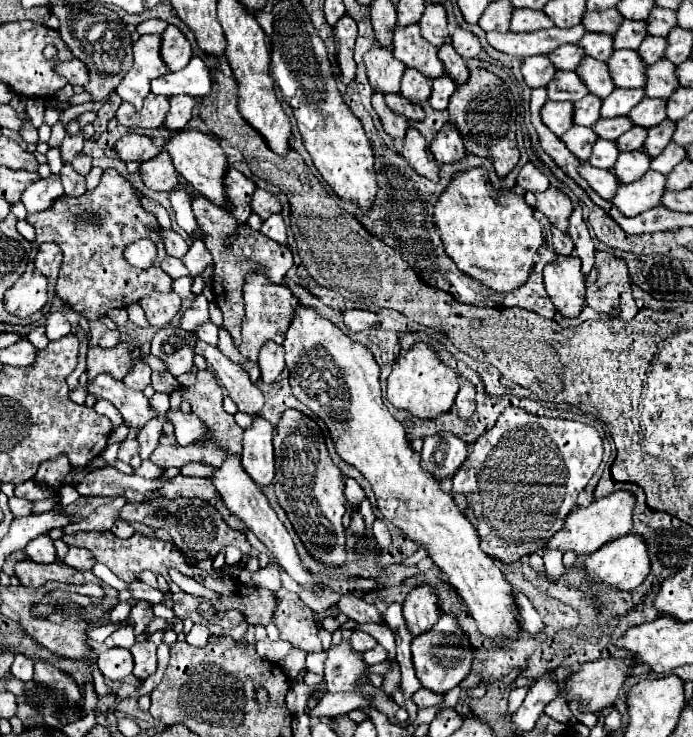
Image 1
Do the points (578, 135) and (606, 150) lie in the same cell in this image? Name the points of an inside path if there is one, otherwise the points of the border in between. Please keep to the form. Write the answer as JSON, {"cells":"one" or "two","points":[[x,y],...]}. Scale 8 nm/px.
{"cells":"two","points":[[589,161],[589,158],[591,157],[593,151],[593,146],[595,145],[595,142],[598,142],[600,139]]}

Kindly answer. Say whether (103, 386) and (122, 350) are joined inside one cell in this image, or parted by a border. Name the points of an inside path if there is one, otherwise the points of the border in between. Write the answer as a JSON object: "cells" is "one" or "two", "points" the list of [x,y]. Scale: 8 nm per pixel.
{"cells":"two","points":[[89,379],[96,378],[99,374],[102,374],[103,372],[108,372],[109,374],[111,374],[113,378],[122,381]]}

